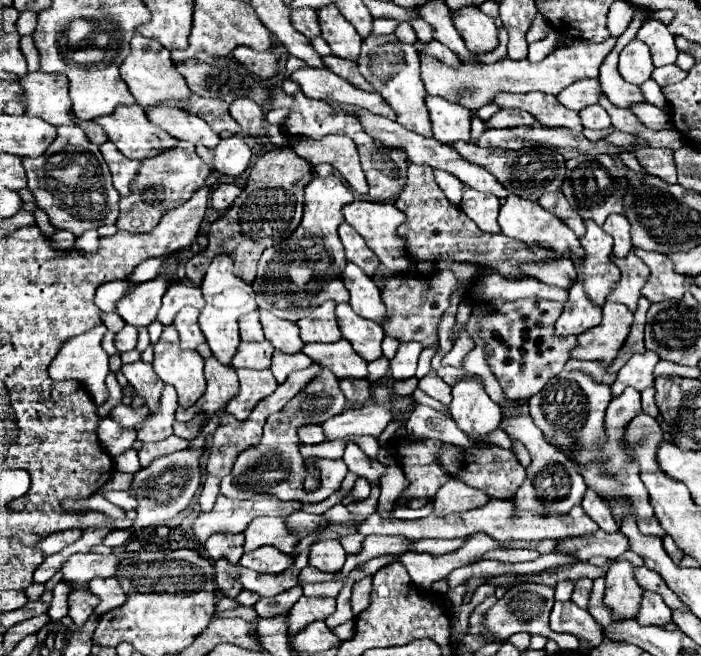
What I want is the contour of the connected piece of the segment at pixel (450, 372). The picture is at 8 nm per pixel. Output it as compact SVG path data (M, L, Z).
M441 366L438 369L437 374L451 387L459 382L459 380L467 376L475 376L476 378L479 378L481 382L483 382L481 377L479 377L478 375L471 374L469 372L466 372L465 370L453 368L451 366Z

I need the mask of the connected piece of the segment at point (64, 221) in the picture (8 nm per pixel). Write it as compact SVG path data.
M59 126L57 138L47 152L39 158L23 158L23 168L37 206L49 214L55 228L81 236L85 230L115 224L119 216L119 192L115 192L99 146L91 144L79 126Z

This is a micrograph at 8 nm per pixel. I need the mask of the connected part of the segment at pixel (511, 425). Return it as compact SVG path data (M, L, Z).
M511 416L511 418L505 418L501 422L501 428L507 434L519 438L527 446L527 450L531 454L531 464L527 468L527 478L519 486L515 498L511 498L511 502L515 504L515 510L517 512L531 510L531 512L537 512L537 514L551 514L551 512L565 514L573 506L579 506L581 504L583 494L587 490L587 484L585 484L583 476L577 472L575 462L571 458L567 458L557 446L549 444L543 438L541 430L535 428L531 416Z

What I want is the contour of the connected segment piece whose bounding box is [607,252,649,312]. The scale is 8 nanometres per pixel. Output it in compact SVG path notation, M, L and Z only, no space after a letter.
M629 252L625 258L613 256L613 262L619 266L621 278L615 282L615 288L611 290L611 296L607 296L607 300L621 302L631 312L635 312L637 310L637 300L641 296L643 282L649 276L649 268L633 252Z

